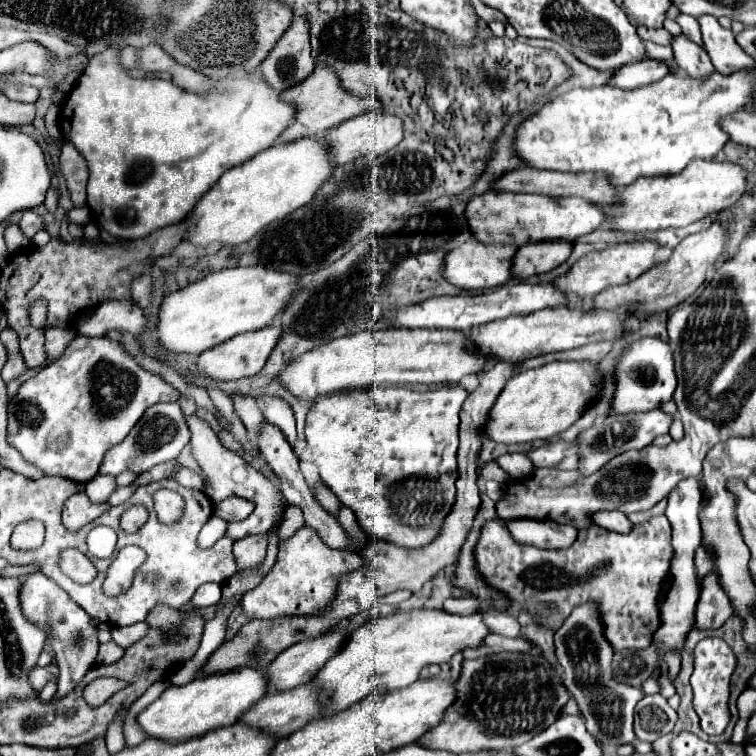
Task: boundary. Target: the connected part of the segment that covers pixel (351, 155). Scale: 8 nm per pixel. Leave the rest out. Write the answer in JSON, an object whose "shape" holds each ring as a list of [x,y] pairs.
{"shape":[[[364,112],[356,118],[340,124],[338,128],[330,130],[330,134],[326,138],[330,142],[336,164],[342,164],[342,162],[352,162],[360,156],[382,156],[384,152],[392,150],[394,146],[398,146],[402,142],[404,126],[398,116],[384,114],[384,112]]]}

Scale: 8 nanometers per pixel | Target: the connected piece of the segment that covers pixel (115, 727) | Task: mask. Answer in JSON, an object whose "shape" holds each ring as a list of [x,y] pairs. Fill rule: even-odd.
{"shape":[[[122,712],[120,718],[116,718],[110,728],[108,728],[108,734],[105,736],[106,746],[110,754],[116,754],[120,752],[126,744],[124,744],[124,734],[122,734],[122,724],[124,724],[124,716],[126,712]]]}

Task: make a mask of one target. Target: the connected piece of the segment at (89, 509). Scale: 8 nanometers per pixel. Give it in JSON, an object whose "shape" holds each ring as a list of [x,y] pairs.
{"shape":[[[72,494],[64,506],[66,508],[62,510],[62,522],[70,532],[78,532],[80,528],[110,510],[108,502],[94,504],[88,500],[86,494]]]}

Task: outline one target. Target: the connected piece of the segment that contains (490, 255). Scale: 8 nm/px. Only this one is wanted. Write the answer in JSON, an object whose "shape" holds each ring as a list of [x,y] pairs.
{"shape":[[[468,240],[462,246],[448,252],[444,278],[450,284],[466,290],[492,290],[496,286],[504,286],[512,278],[512,260],[516,250],[518,250],[516,246],[486,246],[486,244]]]}

